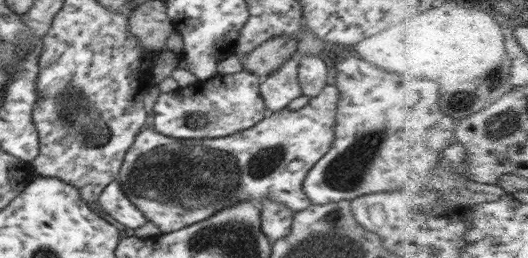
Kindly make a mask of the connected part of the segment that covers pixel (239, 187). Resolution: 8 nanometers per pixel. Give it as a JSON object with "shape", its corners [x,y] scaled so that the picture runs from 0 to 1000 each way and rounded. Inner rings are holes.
{"shape":[[[625,318],[574,419],[561,430],[540,419],[508,438],[479,496],[426,535],[347,543],[305,523],[275,492],[235,605],[222,702],[237,760],[271,826],[277,853],[301,884],[305,911],[381,860],[417,814],[464,775],[491,787],[500,767],[515,767],[553,822],[578,814],[591,783],[574,736],[574,709],[589,647],[627,574],[634,543],[640,395],[642,345]],[[555,620],[574,628],[574,647],[551,667],[544,643]]]}

